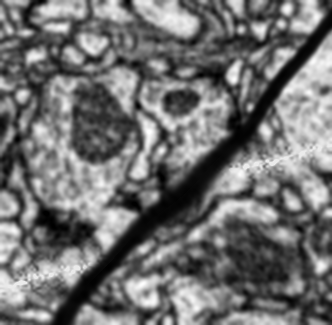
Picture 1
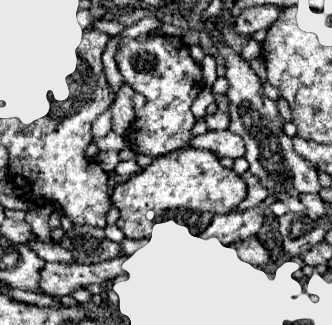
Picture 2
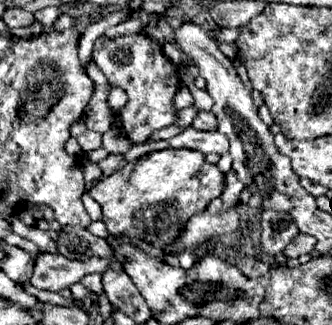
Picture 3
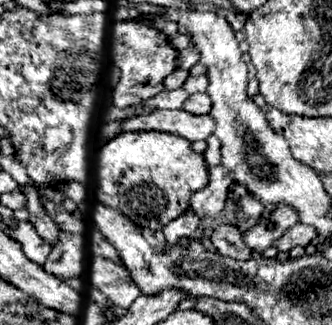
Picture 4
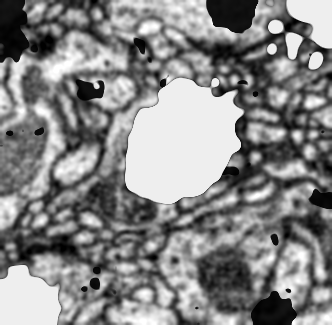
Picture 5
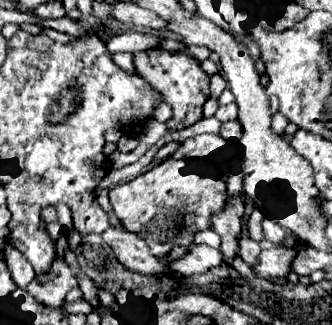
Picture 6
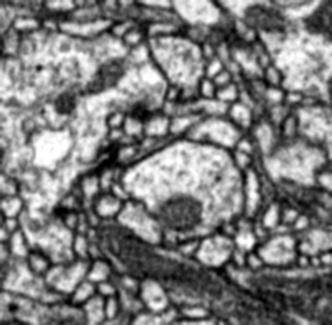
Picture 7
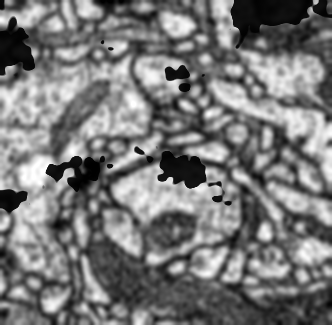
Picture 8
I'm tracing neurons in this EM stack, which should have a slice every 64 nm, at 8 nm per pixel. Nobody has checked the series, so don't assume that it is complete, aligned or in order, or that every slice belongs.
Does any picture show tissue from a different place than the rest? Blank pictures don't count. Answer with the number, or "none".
5

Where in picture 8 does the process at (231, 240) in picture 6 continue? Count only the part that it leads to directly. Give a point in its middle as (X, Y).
(232, 273)

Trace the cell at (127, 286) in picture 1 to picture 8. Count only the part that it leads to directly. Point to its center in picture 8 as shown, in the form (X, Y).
(140, 319)

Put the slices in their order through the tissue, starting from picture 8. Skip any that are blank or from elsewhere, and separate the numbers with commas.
8, 7, 6, 4, 3, 2, 1

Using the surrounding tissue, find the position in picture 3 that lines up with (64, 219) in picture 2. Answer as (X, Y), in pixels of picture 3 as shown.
(50, 217)

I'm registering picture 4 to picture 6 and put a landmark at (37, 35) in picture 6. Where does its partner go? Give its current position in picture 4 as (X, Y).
(26, 14)

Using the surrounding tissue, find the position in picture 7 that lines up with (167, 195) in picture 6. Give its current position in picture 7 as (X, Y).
(184, 179)

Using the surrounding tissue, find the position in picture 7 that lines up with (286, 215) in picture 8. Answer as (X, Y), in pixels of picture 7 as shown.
(297, 206)

